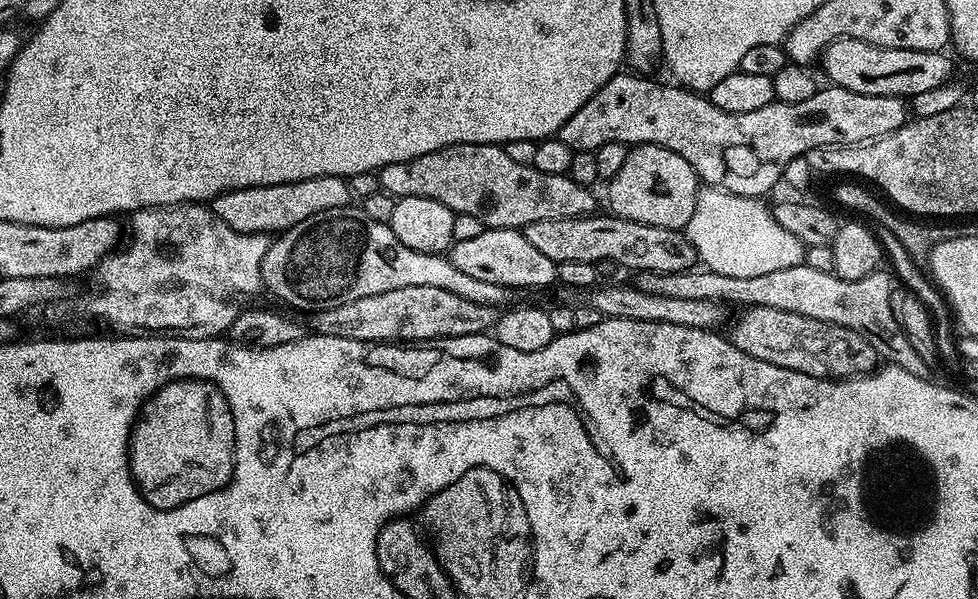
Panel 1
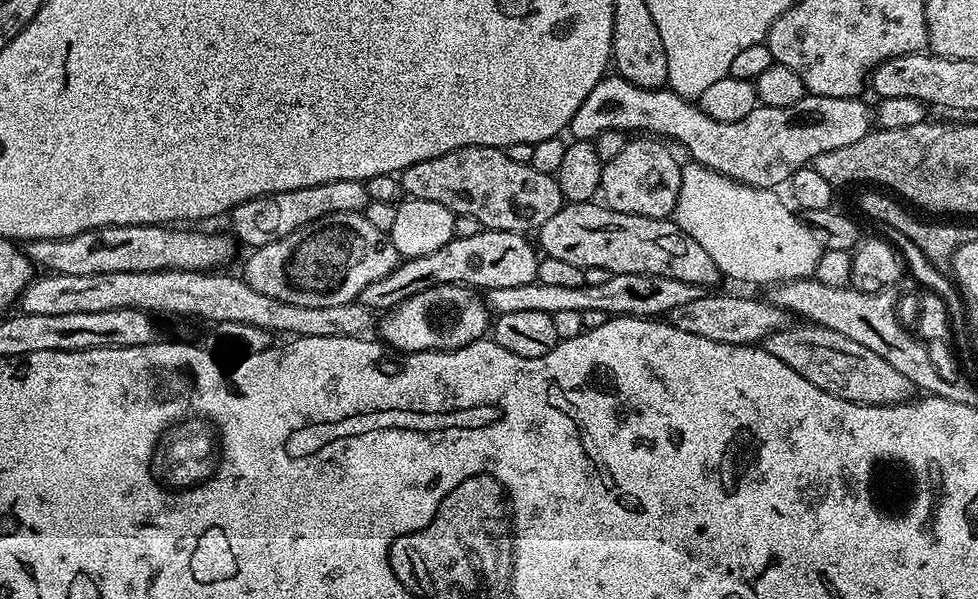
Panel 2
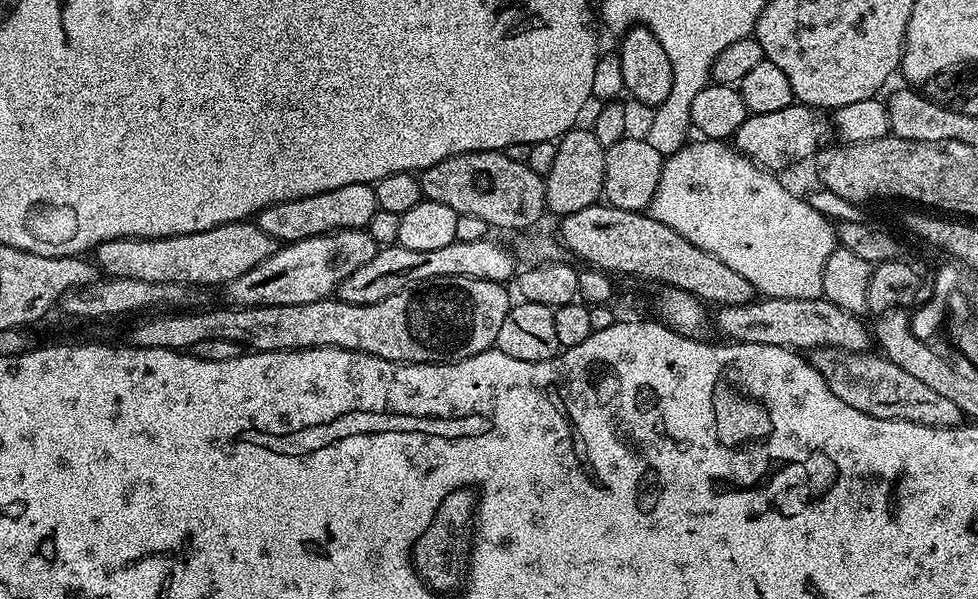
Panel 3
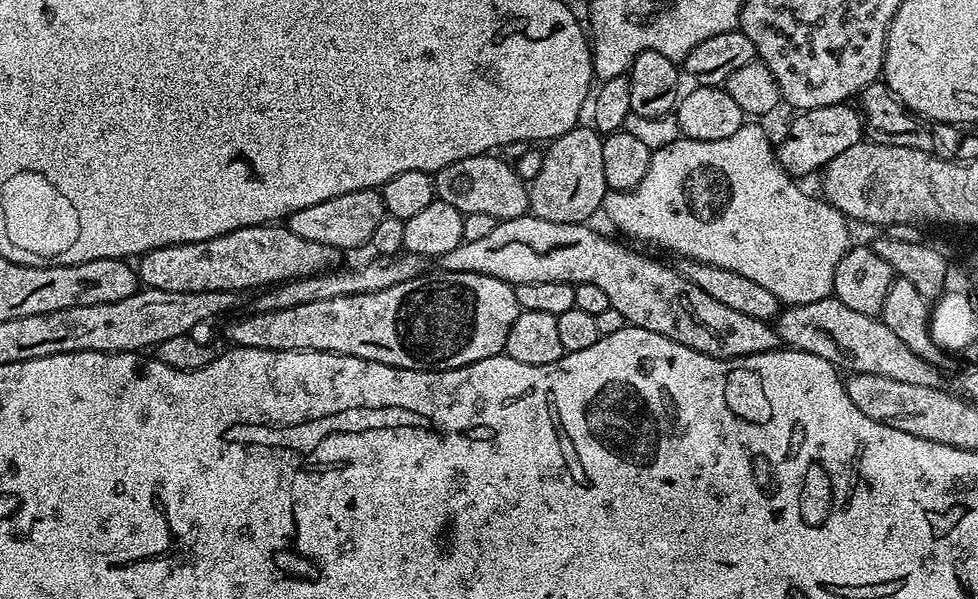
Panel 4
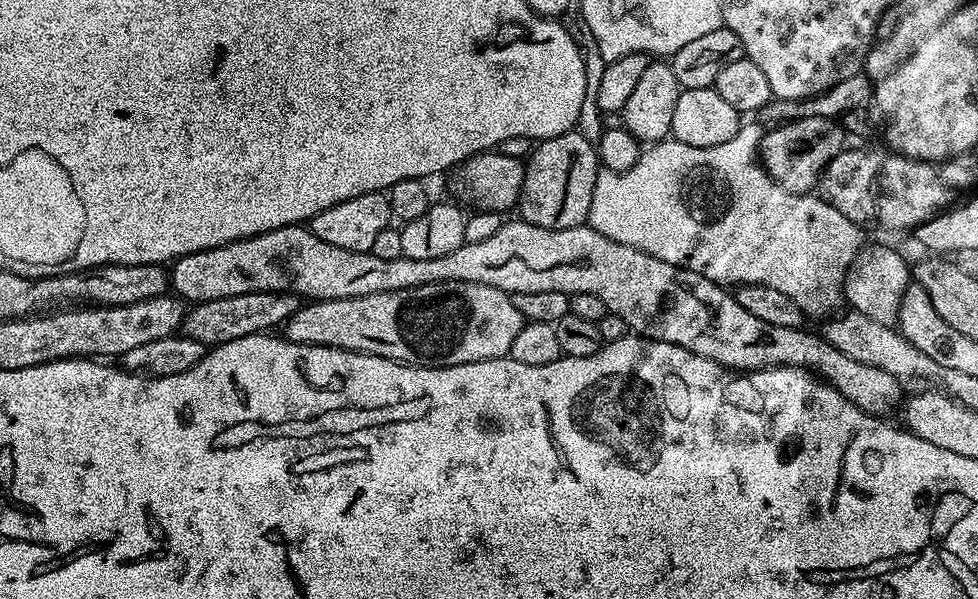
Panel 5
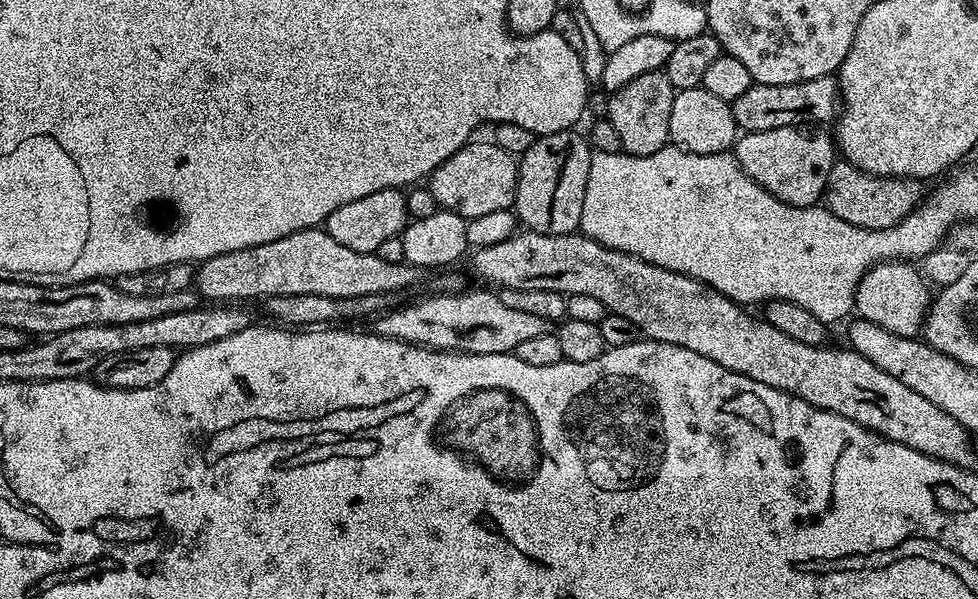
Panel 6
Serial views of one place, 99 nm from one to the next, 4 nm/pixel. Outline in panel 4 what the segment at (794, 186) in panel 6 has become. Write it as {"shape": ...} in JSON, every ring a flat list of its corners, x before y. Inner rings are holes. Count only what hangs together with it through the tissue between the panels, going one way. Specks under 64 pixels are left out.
{"shape":[[848,102,834,106,818,106,808,112,800,112,797,117,788,137,775,149,776,159,793,178,808,176,811,172,819,173,830,161,838,158,842,150,850,150,850,146,861,143,865,135,861,113]]}

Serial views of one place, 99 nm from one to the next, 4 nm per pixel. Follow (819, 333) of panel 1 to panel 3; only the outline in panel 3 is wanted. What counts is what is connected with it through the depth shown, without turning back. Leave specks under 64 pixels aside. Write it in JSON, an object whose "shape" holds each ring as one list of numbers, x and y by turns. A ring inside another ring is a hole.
{"shape":[[813,348,810,363,816,367,818,374,822,374,826,386,830,386,830,390,834,390,834,394,838,394,842,402,846,402,846,406,854,406,854,410,862,410,862,414,887,420,905,420,935,428,950,428,961,423,961,410,954,406,954,402,950,402,950,398,925,386,919,378,906,374,902,366,883,354,872,350,851,352,841,348]]}

